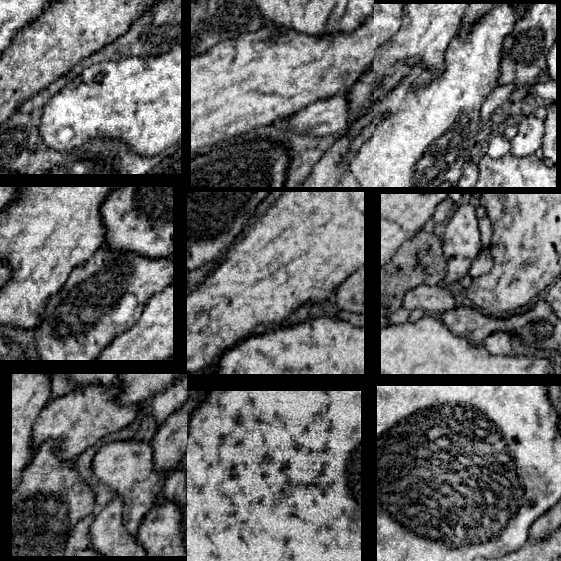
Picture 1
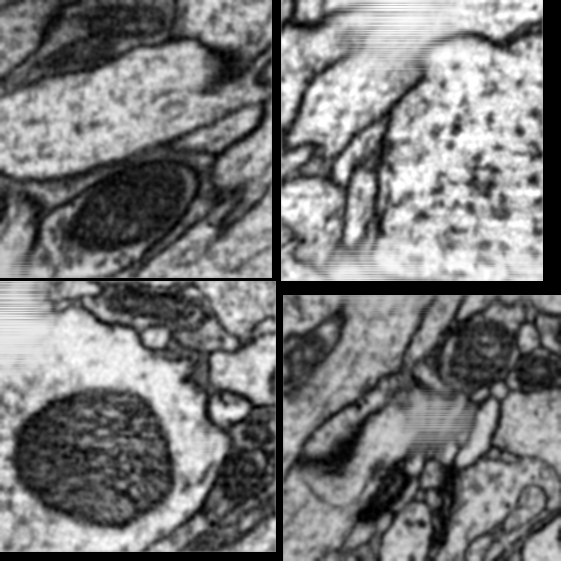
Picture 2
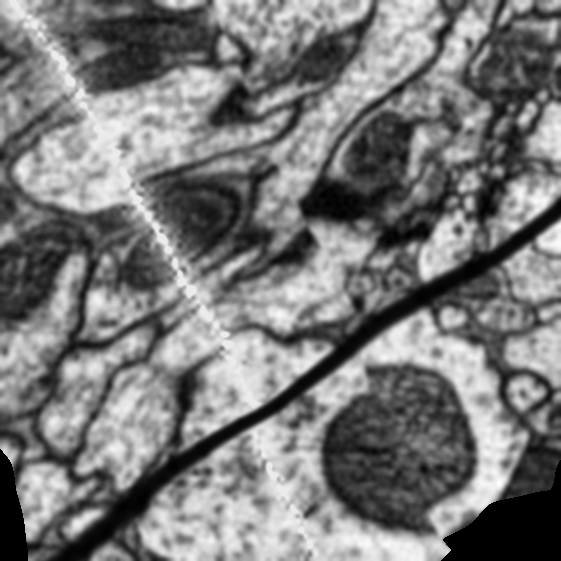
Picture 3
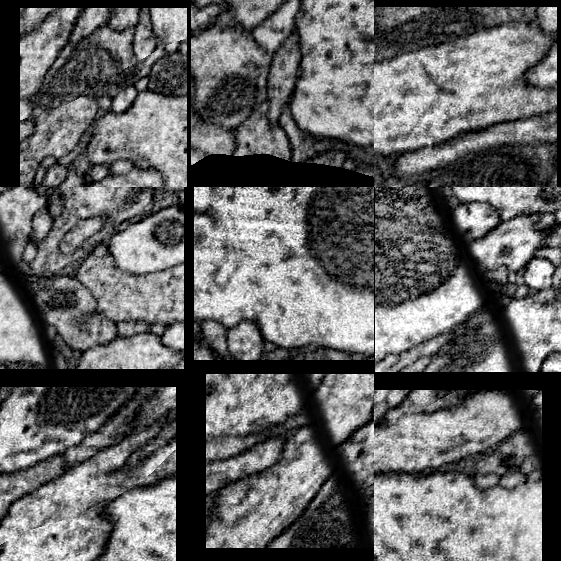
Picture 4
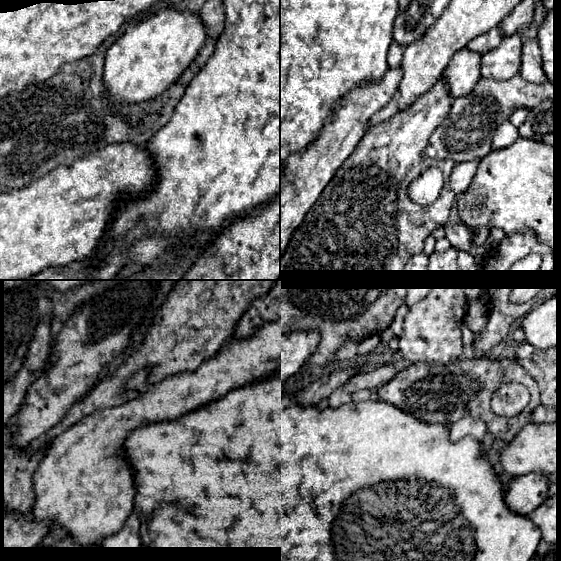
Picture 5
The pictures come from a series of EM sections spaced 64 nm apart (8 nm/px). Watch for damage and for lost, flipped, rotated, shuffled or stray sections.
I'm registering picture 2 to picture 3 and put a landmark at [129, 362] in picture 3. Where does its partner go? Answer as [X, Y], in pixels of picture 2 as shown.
[335, 51]

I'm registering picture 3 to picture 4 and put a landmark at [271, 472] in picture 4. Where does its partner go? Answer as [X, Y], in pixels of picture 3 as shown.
[278, 141]

